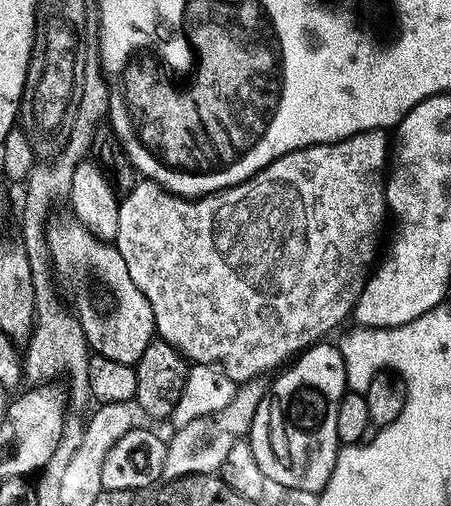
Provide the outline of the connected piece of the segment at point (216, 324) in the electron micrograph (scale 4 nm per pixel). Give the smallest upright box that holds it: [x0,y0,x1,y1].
[114,130,390,382]

